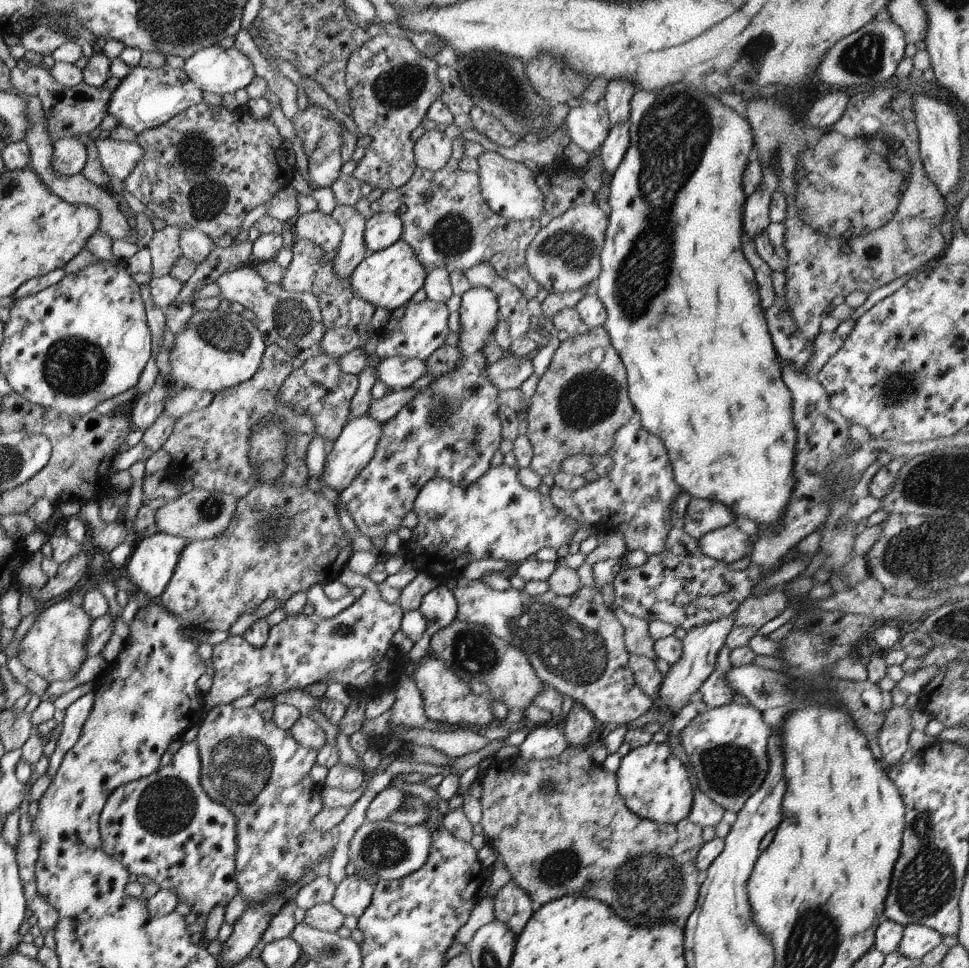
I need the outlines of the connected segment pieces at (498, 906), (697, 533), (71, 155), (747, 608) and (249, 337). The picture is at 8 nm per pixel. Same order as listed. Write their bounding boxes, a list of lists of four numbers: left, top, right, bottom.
[[493,882,533,939],[683,497,733,541],[51,138,87,176],[733,589,787,630],[169,310,266,393]]

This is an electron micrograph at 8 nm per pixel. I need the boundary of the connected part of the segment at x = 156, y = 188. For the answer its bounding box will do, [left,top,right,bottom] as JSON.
[122,102,294,243]

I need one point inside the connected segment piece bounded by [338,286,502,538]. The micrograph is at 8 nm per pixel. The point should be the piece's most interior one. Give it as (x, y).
(450, 429)

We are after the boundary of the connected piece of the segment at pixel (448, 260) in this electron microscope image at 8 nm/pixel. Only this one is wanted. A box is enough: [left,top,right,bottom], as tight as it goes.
[371,165,540,301]

